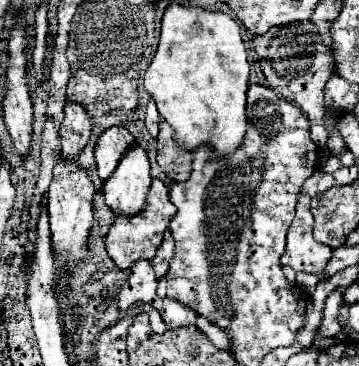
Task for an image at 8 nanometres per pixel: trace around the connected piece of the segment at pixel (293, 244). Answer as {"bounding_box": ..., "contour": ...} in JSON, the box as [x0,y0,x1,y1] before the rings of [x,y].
{"bounding_box":[280,192,332,274],"contour":[[[300,192],[298,206],[296,206],[296,218],[288,228],[288,246],[282,254],[280,262],[282,266],[290,266],[292,270],[312,272],[318,274],[326,268],[326,262],[332,256],[330,246],[318,244],[312,238],[312,212],[310,212],[310,196]]]}

